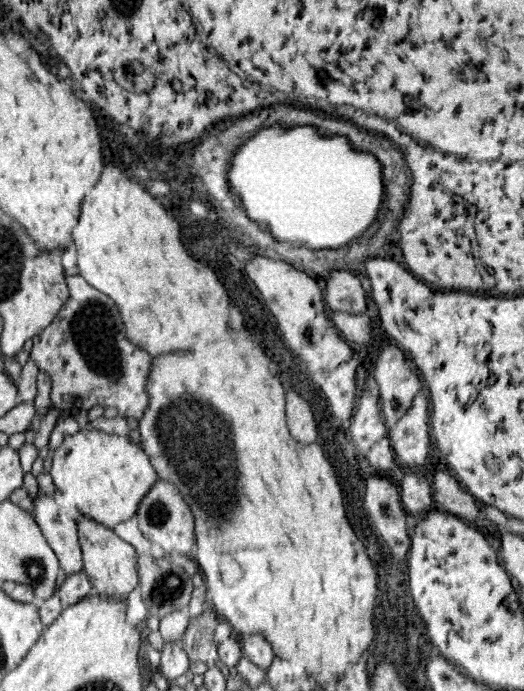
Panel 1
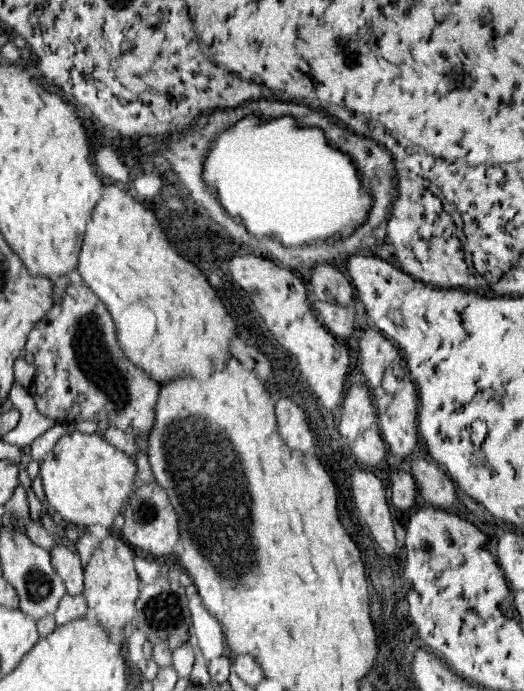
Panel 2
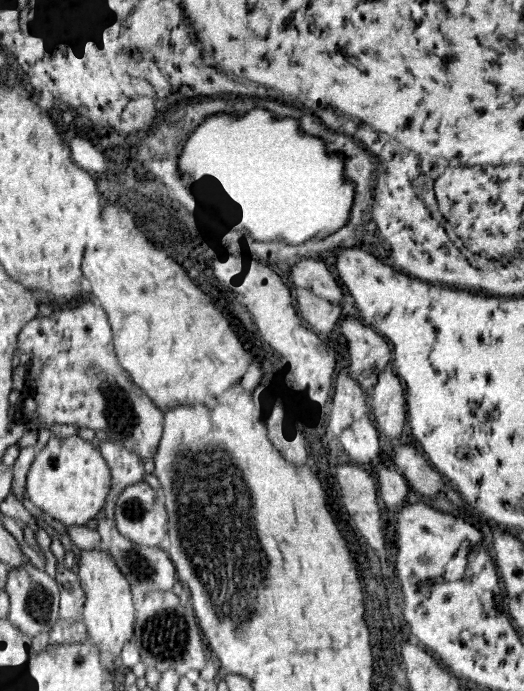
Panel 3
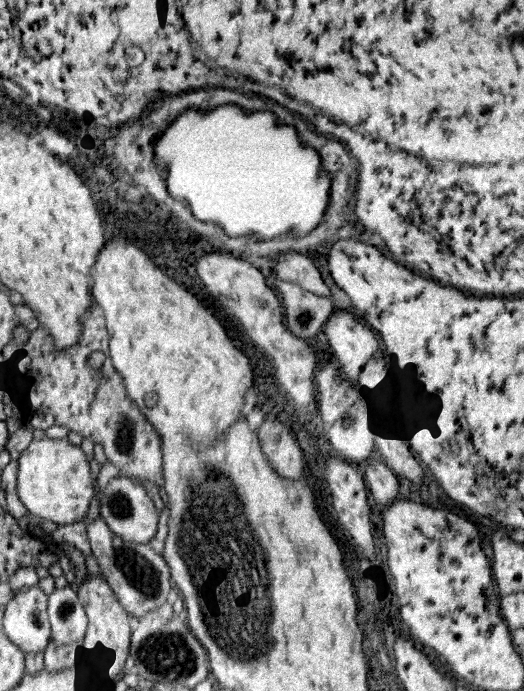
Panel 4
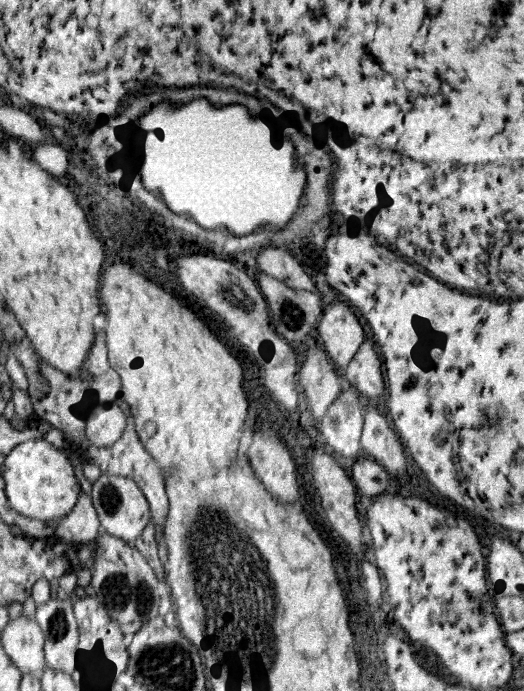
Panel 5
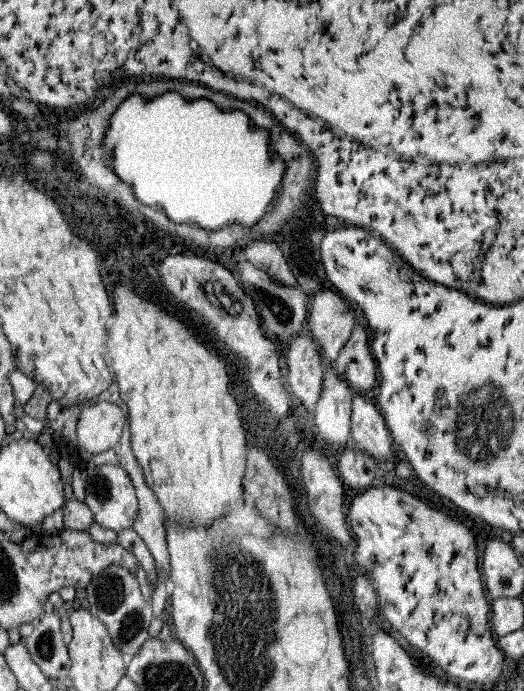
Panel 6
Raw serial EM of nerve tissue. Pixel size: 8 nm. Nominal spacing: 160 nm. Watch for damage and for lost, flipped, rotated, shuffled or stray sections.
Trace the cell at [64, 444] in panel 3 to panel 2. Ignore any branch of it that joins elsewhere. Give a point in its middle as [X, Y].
[87, 481]

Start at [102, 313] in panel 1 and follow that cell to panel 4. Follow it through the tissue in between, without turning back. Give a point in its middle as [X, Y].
[64, 389]

